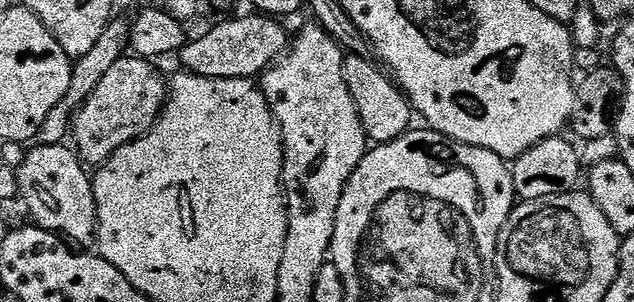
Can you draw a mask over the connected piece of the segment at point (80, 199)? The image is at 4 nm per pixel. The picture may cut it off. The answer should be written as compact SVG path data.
M49 143L46 147L30 146L21 167L16 168L20 202L25 202L34 224L77 243L94 242L97 233L97 206L93 180L76 150Z

